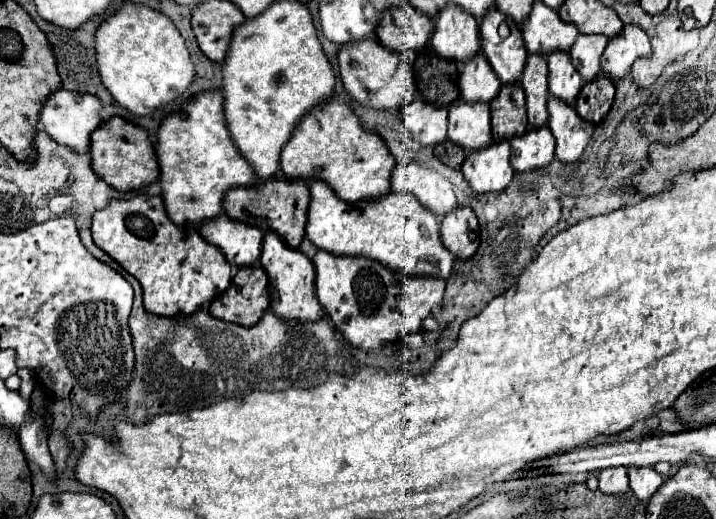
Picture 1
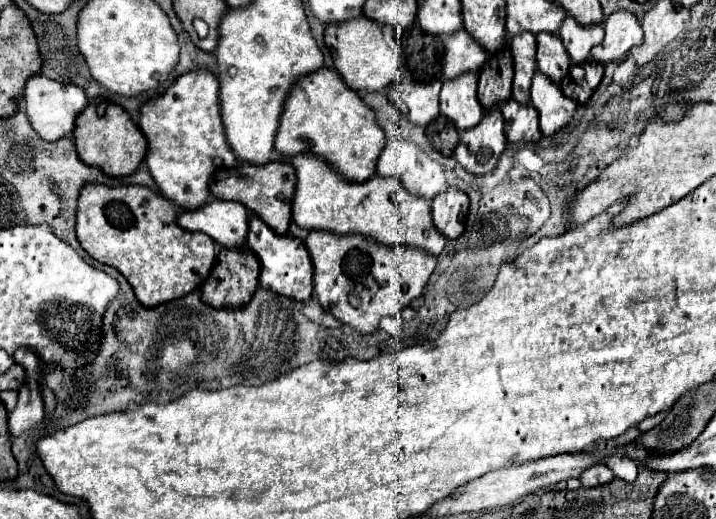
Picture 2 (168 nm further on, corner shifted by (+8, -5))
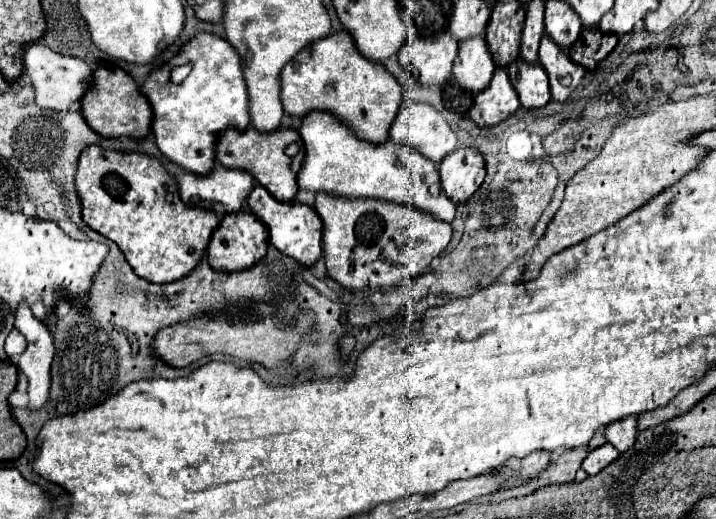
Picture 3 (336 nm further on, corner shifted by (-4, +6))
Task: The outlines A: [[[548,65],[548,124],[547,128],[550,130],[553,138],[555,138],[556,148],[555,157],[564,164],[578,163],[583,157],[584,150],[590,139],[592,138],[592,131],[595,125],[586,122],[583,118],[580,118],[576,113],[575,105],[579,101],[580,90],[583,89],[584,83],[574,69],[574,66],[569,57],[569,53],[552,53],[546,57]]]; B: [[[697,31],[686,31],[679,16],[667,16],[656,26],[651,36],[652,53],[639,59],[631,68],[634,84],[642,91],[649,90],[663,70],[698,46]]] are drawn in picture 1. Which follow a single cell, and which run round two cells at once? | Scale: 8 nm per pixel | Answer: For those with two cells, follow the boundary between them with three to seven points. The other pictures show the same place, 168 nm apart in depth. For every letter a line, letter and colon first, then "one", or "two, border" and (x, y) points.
A: two, border (550, 96), (570, 107), (574, 105)
B: one

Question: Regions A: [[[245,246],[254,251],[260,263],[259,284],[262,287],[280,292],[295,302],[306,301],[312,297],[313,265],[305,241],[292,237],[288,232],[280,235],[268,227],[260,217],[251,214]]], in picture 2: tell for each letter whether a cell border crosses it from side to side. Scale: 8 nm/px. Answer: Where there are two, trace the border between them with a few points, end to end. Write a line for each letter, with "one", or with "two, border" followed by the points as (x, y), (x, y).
A: one

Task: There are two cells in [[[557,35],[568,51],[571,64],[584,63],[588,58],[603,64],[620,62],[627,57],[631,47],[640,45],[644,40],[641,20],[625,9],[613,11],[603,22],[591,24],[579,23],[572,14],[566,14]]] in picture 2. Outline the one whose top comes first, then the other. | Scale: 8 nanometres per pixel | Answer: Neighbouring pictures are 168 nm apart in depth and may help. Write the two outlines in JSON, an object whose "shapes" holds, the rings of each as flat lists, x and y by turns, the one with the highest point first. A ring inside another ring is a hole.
{"shapes":[[[625,9,613,11,603,20,605,36,600,44,596,44,591,50,591,60,597,63,620,62,627,57,631,47,640,45,644,40,644,31,642,29,641,20,634,13]],[[566,14,557,35,568,51,571,64,580,64,591,58,591,50,604,39,605,29,603,22,583,24,572,14]]]}

